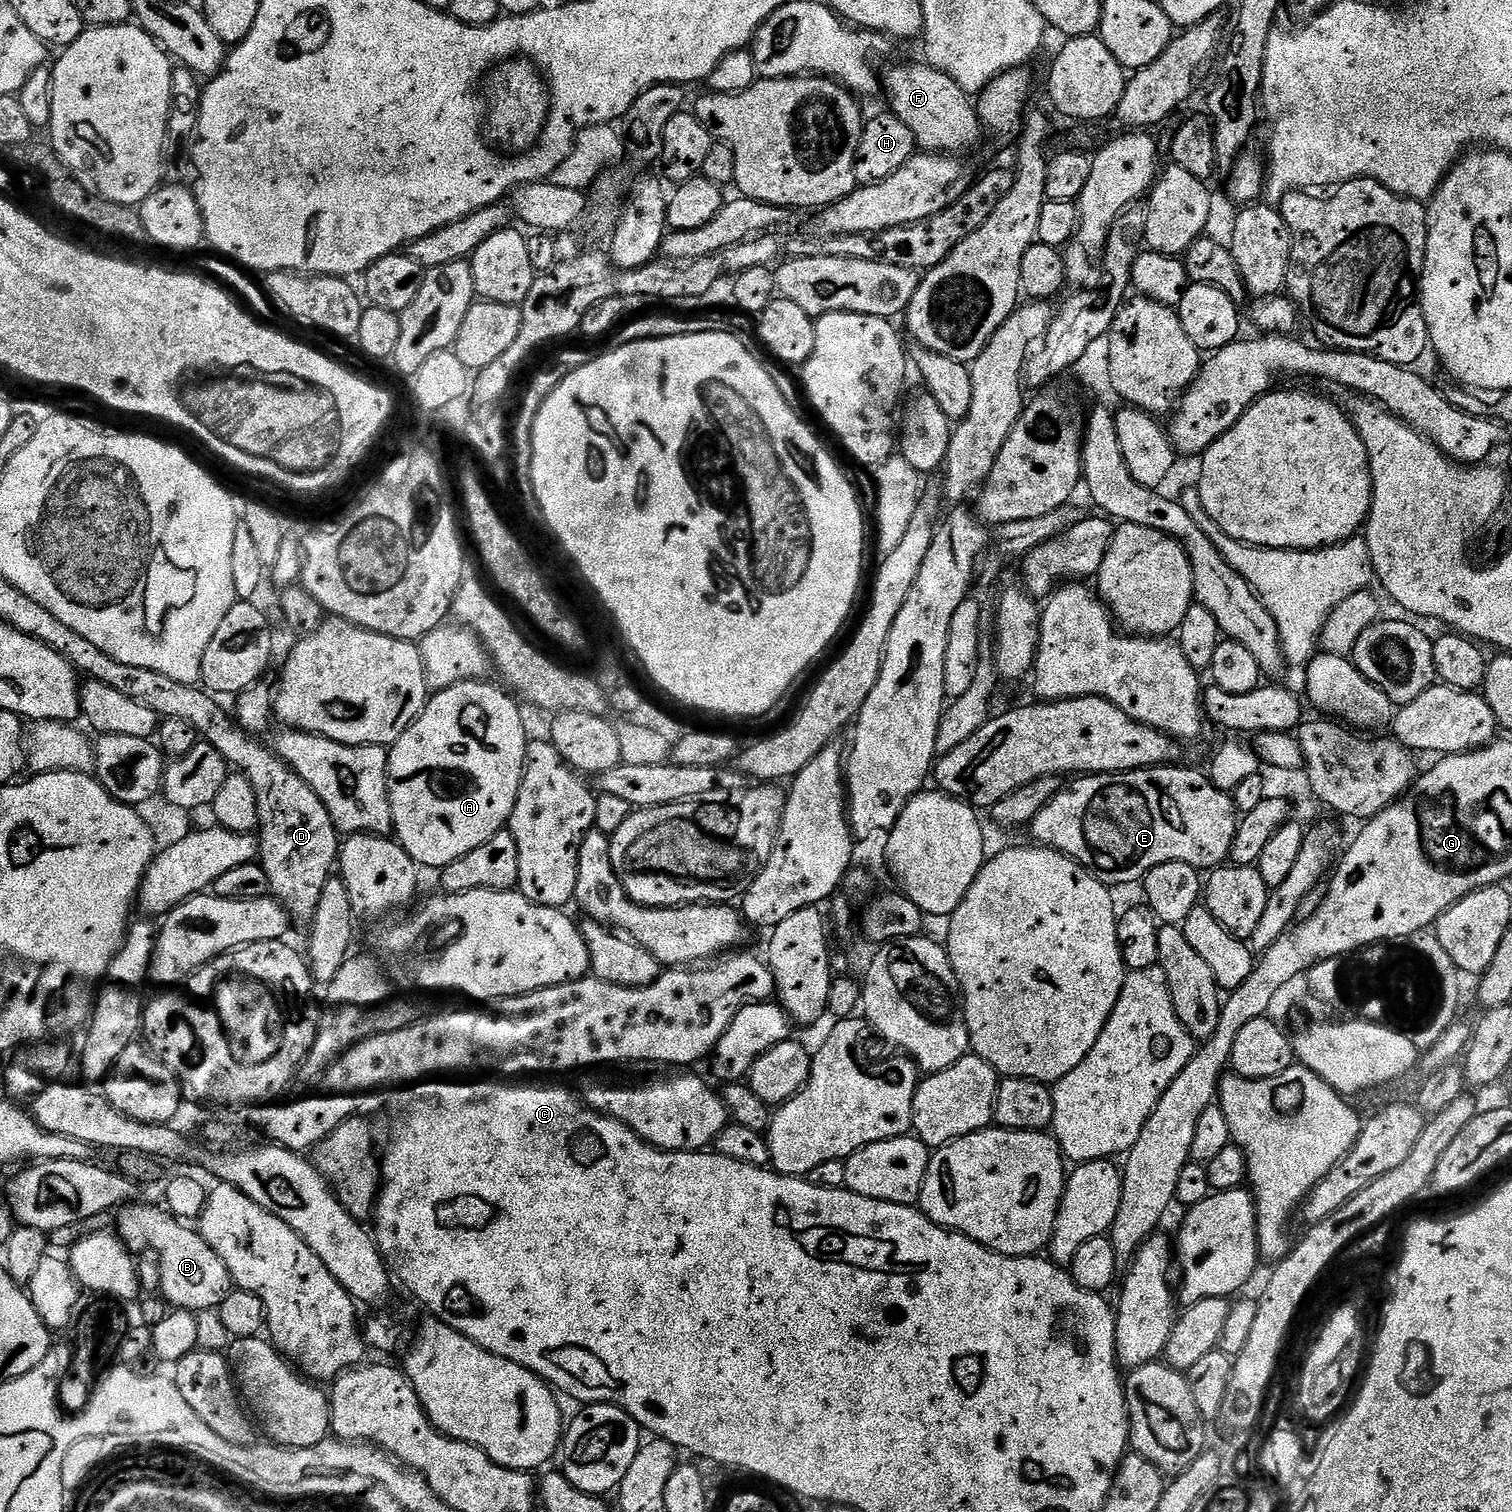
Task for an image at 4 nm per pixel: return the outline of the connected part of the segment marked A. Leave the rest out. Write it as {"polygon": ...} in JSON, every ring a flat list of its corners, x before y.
{"polygon":[[487,679,467,680,466,682,458,682,449,688,433,691,429,695,424,709,420,711,420,717,388,748,388,797,392,807,394,836,406,850,406,854,410,854,412,861,421,869,439,870,450,862,458,862,458,858,470,854,470,850,478,850,478,846,490,842,490,838,505,831,506,825,511,821,514,802,518,798,518,786,524,777,524,759,526,758,530,733,528,733,527,726,524,725,524,716,520,713,519,706,515,704,517,701,499,683,496,683,497,685,488,683]]}

